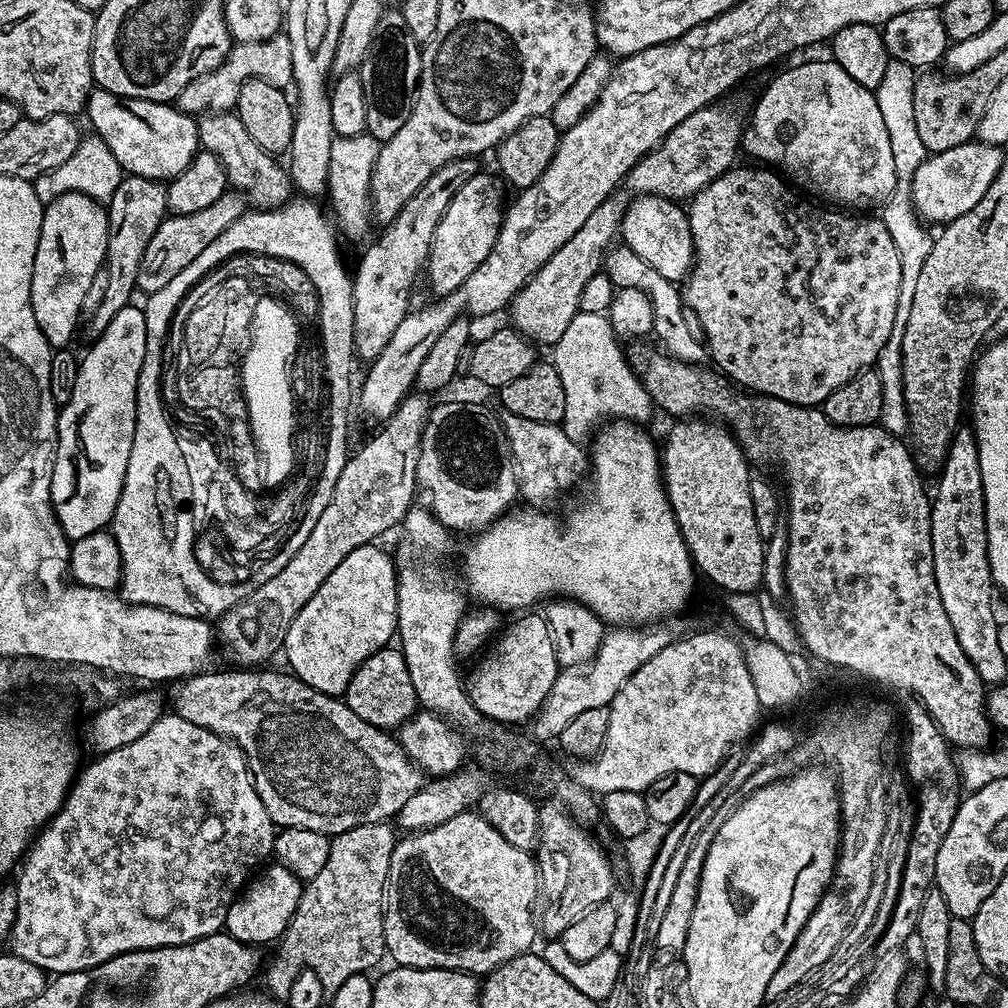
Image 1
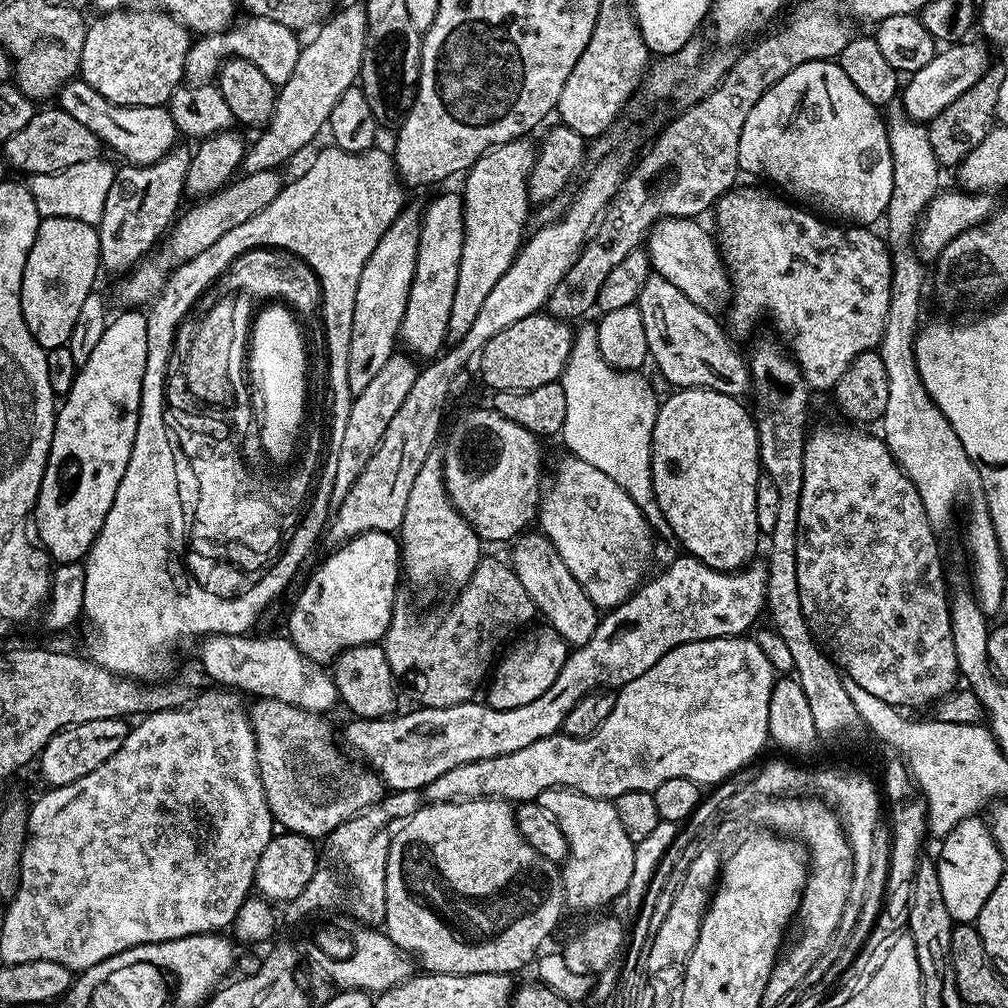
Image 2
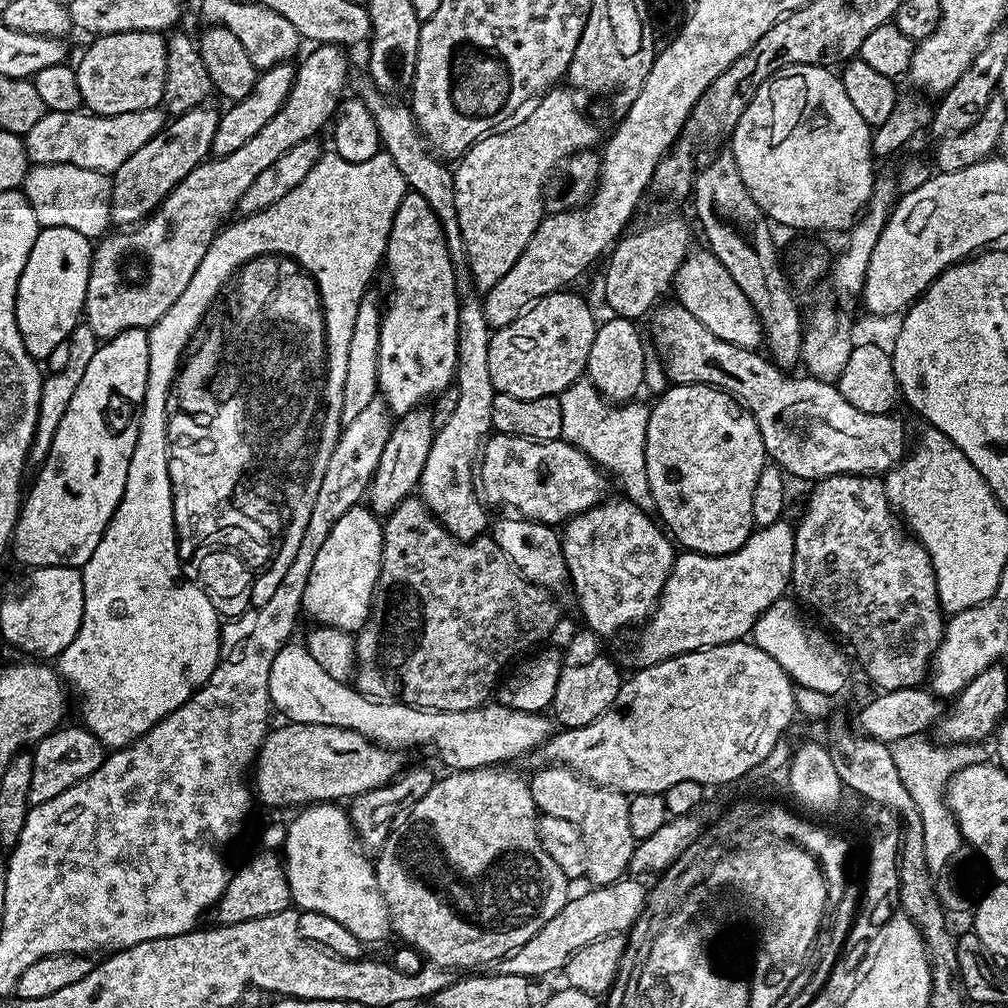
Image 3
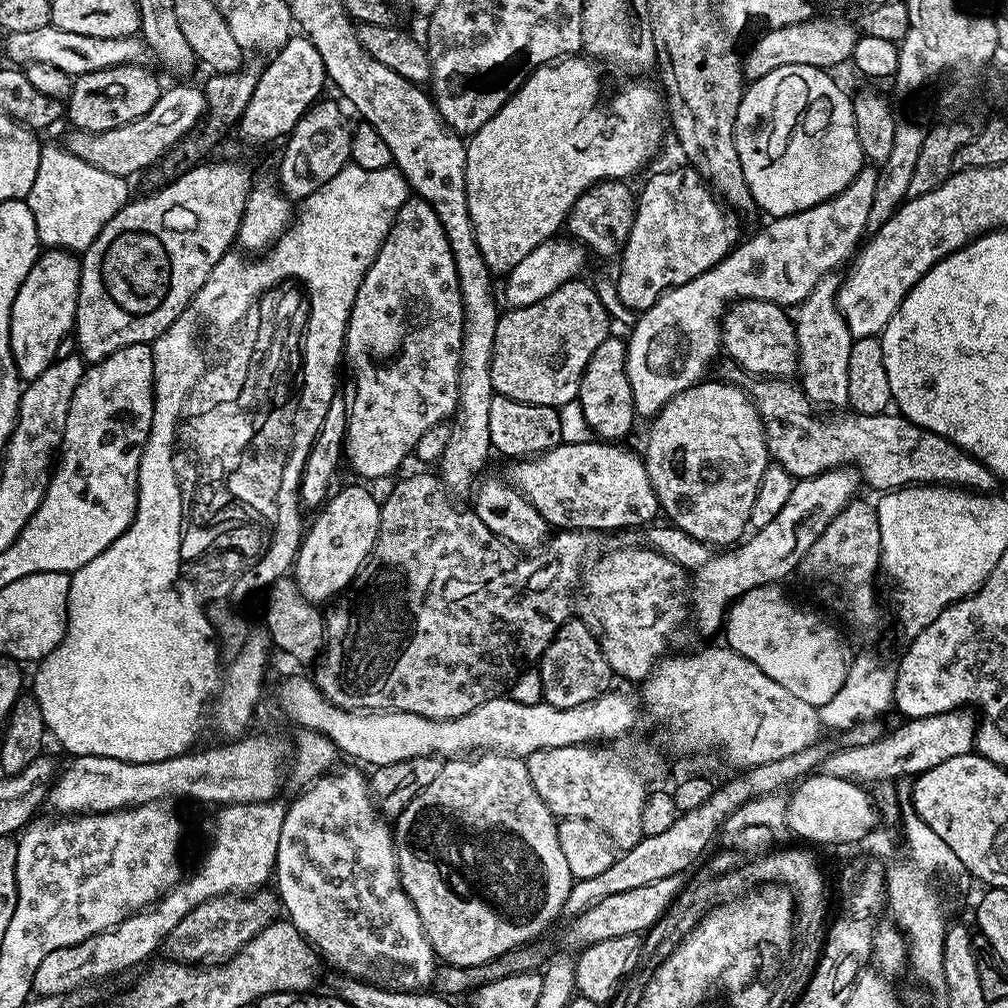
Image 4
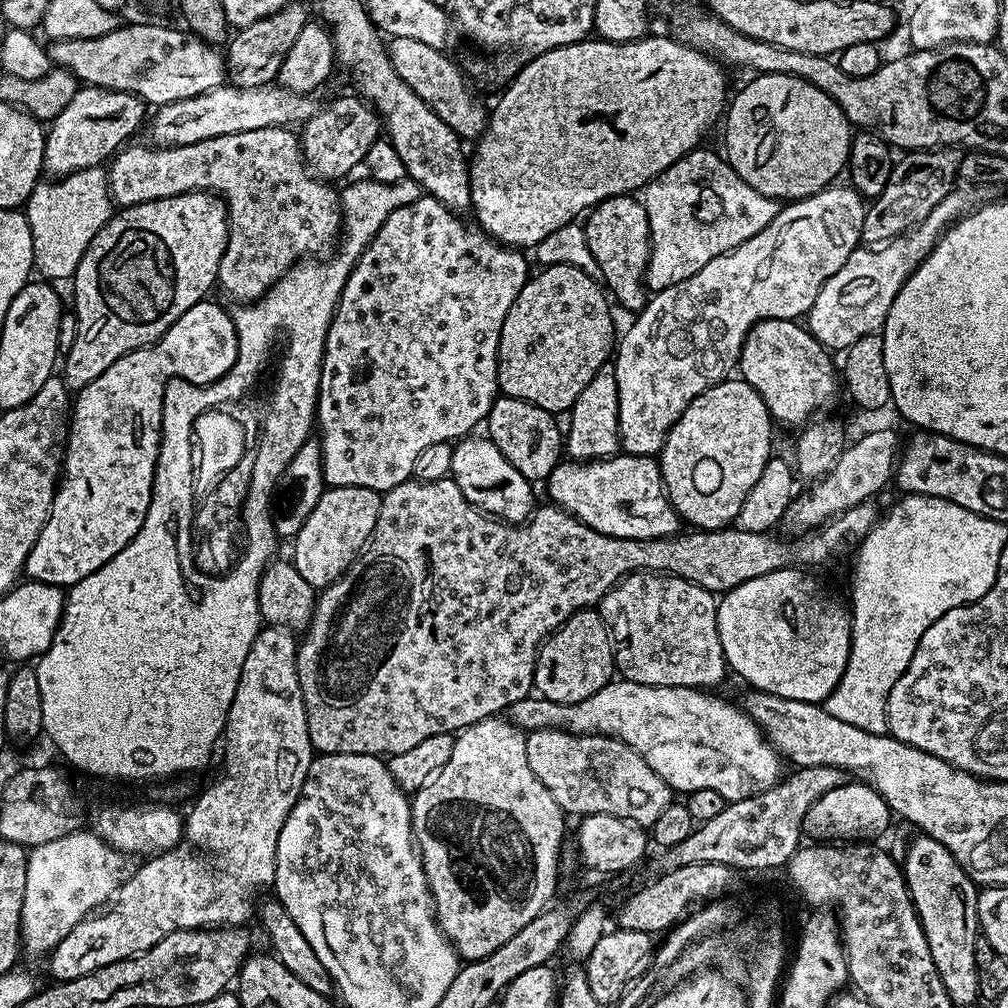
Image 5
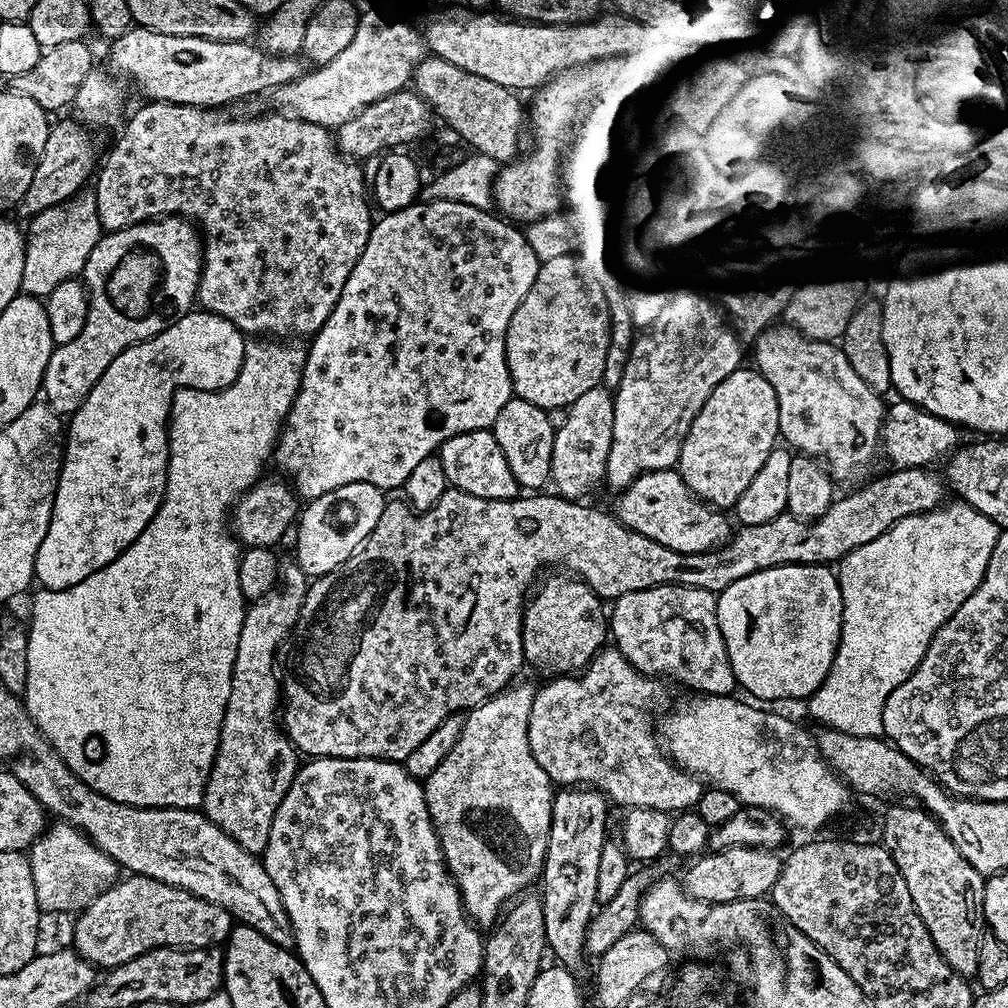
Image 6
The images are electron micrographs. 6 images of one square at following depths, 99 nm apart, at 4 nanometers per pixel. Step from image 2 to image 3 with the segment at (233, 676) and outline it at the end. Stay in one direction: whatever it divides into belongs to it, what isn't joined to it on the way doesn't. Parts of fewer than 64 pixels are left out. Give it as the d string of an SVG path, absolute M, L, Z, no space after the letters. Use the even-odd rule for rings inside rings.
M289 642L282 650L278 650L278 658L274 658L274 666L270 670L270 698L272 707L281 712L293 724L325 724L326 726L342 726L346 730L354 730L367 740L381 744L384 748L405 750L404 748L433 748L436 756L445 764L445 769L469 772L471 768L487 768L503 765L503 760L514 760L518 756L527 757L536 751L541 744L547 742L554 731L554 724L547 715L538 712L523 712L507 708L499 702L489 702L478 708L465 712L431 712L429 708L415 708L409 704L401 704L390 700L377 700L363 696L351 683L330 678L318 662L308 652L303 643Z

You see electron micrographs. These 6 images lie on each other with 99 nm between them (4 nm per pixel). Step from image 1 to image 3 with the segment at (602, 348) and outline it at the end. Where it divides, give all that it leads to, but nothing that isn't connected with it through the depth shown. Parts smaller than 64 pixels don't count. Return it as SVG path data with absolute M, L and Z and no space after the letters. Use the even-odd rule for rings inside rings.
M586 378L577 380L559 397L562 406L561 439L582 449L601 469L612 472L622 484L623 495L643 512L655 513L656 503L649 494L645 458L646 426L649 425L651 409L636 400L614 405L602 399Z

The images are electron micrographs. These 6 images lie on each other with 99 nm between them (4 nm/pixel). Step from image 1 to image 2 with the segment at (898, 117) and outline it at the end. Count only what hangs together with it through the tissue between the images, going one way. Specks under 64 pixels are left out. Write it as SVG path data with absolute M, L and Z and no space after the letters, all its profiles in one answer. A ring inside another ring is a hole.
M900 118L887 125L888 141L890 142L890 154L892 155L892 173L894 174L894 190L890 194L890 206L886 213L888 220L888 236L886 243L892 253L892 293L890 294L890 310L886 314L886 326L884 327L884 337L881 338L878 351L882 358L882 363L886 365L886 378L890 378L890 399L886 402L886 414L882 421L882 439L884 445L892 451L892 456L900 463L903 470L914 482L918 490L918 498L922 498L922 506L926 506L926 518L930 518L933 525L948 524L952 520L952 511L956 508L956 499L964 496L967 492L972 492L968 496L968 529L964 536L968 539L968 552L972 555L972 584L974 595L985 613L993 614L1004 604L1004 568L1006 561L1002 558L998 538L994 534L994 522L988 513L988 503L984 501L983 491L977 490L981 487L980 476L976 472L976 467L972 464L972 459L966 454L962 442L958 442L958 434L950 426L950 422L938 410L938 406L926 394L922 386L922 380L916 369L916 355L914 346L916 345L916 333L921 327L920 320L920 295L924 292L924 268L921 257L914 247L914 237L917 235L917 227L924 210L936 195L940 184L940 172L942 165L934 158L934 149L930 147L928 129L923 123L917 123L912 119Z

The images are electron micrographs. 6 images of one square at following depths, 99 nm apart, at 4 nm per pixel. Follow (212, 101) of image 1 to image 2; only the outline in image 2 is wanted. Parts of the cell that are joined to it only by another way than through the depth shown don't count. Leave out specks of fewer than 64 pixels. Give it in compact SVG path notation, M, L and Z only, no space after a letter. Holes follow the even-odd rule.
M248 18L245 24L238 24L222 32L201 35L188 51L187 75L196 82L211 81L225 60L237 56L246 58L246 62L254 62L254 66L258 66L272 84L285 84L290 74L294 74L294 66L298 66L302 47L302 40L296 37L299 35L293 29L282 26L282 22L270 22L266 18Z

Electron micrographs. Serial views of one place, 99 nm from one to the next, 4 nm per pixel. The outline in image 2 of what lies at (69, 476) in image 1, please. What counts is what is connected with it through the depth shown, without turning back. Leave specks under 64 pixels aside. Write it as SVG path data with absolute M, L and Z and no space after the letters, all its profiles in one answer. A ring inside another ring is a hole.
M140 310L120 311L124 312L109 319L90 358L79 365L72 389L63 397L56 414L48 465L34 509L39 547L56 564L74 564L87 557L130 462L142 388L146 385L144 375L150 370L146 360L148 318Z

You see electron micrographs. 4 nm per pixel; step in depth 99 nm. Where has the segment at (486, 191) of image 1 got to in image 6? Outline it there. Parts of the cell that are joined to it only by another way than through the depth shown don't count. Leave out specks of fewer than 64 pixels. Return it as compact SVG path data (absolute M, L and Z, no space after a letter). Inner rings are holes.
M449 200L417 202L397 212L383 213L373 223L366 250L362 250L354 270L350 270L350 278L346 278L346 286L342 286L342 294L330 318L326 318L324 325L307 345L308 357L300 375L300 389L290 406L287 421L280 430L280 438L274 449L274 464L285 472L283 475L295 488L301 501L313 500L350 482L366 482L385 490L403 489L414 466L433 455L441 444L463 432L491 429L502 406L506 406L506 402L514 396L506 362L506 330L510 326L510 318L514 318L514 310L518 310L518 302L522 302L530 286L534 286L534 278L538 278L542 263L533 241L516 228L519 227L515 223L491 211L466 206L466 202Z

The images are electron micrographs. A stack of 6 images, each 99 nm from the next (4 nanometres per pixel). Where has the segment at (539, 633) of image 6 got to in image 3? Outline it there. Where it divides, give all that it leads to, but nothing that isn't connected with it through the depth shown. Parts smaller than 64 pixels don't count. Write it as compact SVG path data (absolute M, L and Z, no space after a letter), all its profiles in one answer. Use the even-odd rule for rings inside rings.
M591 630L583 631L573 634L572 641L568 644L568 652L566 648L563 653L558 686L554 690L550 712L561 729L592 724L602 714L606 714L614 698L618 698L622 683L622 675L620 676L616 669L615 662L600 653L601 637Z

